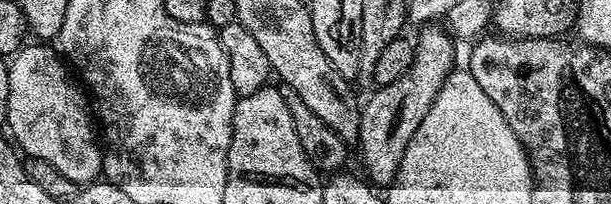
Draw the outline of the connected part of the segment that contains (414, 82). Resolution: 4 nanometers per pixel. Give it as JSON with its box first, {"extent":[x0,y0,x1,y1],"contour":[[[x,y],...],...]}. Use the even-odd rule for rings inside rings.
{"extent":[357,23,455,187],"contour":[[[428,23],[420,26],[421,34],[415,37],[411,67],[395,83],[374,88],[369,102],[360,110],[357,141],[361,145],[361,165],[365,168],[364,176],[368,184],[374,187],[388,187],[397,180],[401,160],[415,131],[419,131],[435,95],[441,90],[449,74],[454,72],[455,41],[439,25]]]}

